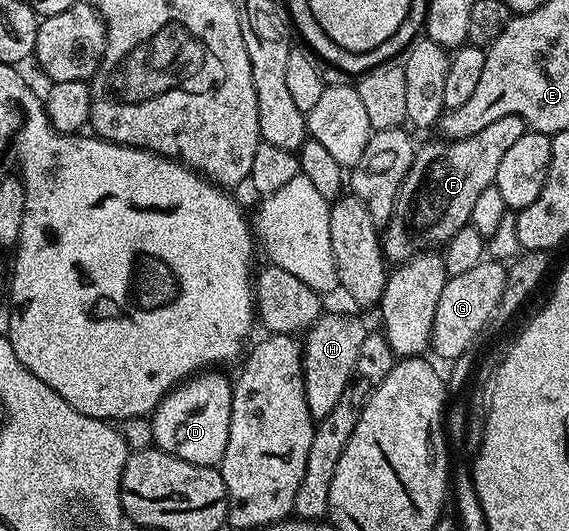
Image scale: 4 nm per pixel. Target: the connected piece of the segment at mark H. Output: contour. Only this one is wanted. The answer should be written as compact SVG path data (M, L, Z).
M322 314L321 318L304 332L303 350L301 360L303 361L303 385L307 397L307 409L313 414L314 420L321 420L335 409L339 397L343 397L343 389L349 387L349 379L353 376L355 361L359 361L359 348L363 341L371 333L370 328L365 328L365 323L357 315L329 315Z

